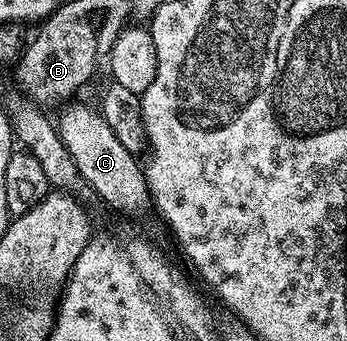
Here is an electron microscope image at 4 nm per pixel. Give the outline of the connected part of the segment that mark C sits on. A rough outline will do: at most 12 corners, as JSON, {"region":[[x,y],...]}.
{"region":[[65,103],[58,131],[116,212],[149,207],[141,161],[95,107]]}

